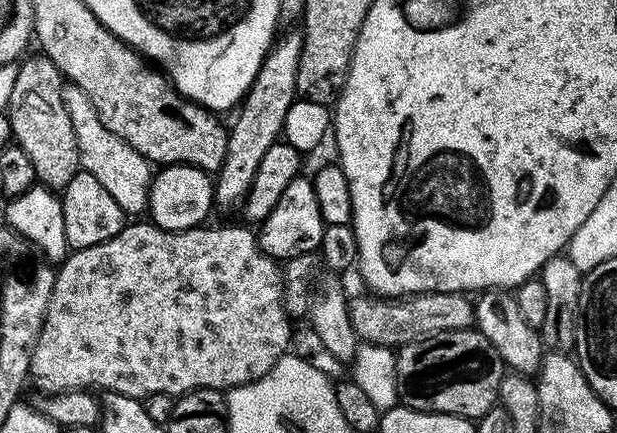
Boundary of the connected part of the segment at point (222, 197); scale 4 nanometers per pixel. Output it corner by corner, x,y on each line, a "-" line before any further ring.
290,28
282,39
275,41
262,62
258,75
250,85
250,91
240,103
237,111
238,119
228,130
228,152
224,156
224,164
216,171
214,184
214,206
222,210
234,210
246,201
246,194
252,188
256,168
260,168
260,160
264,160
264,152
272,148
275,142
283,137
286,128
288,108
296,104
299,97
296,88
296,72
300,64
302,51
302,31

